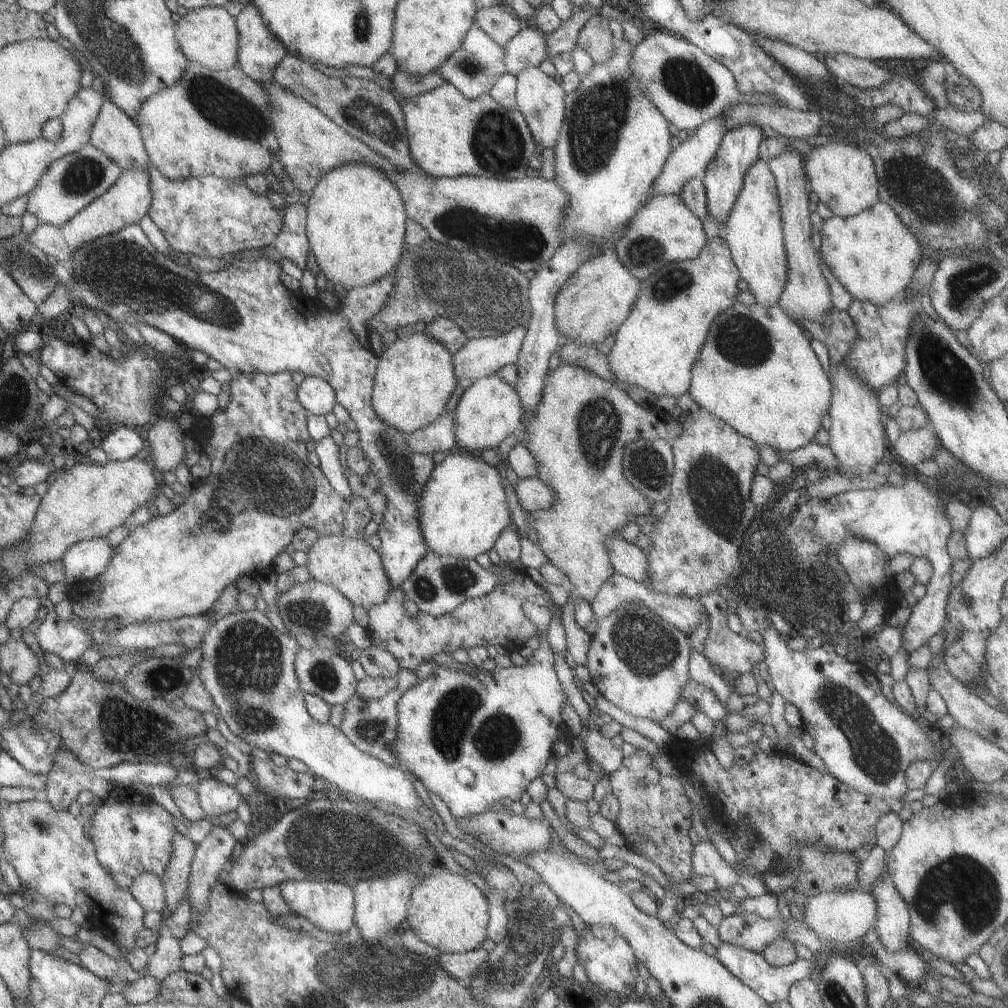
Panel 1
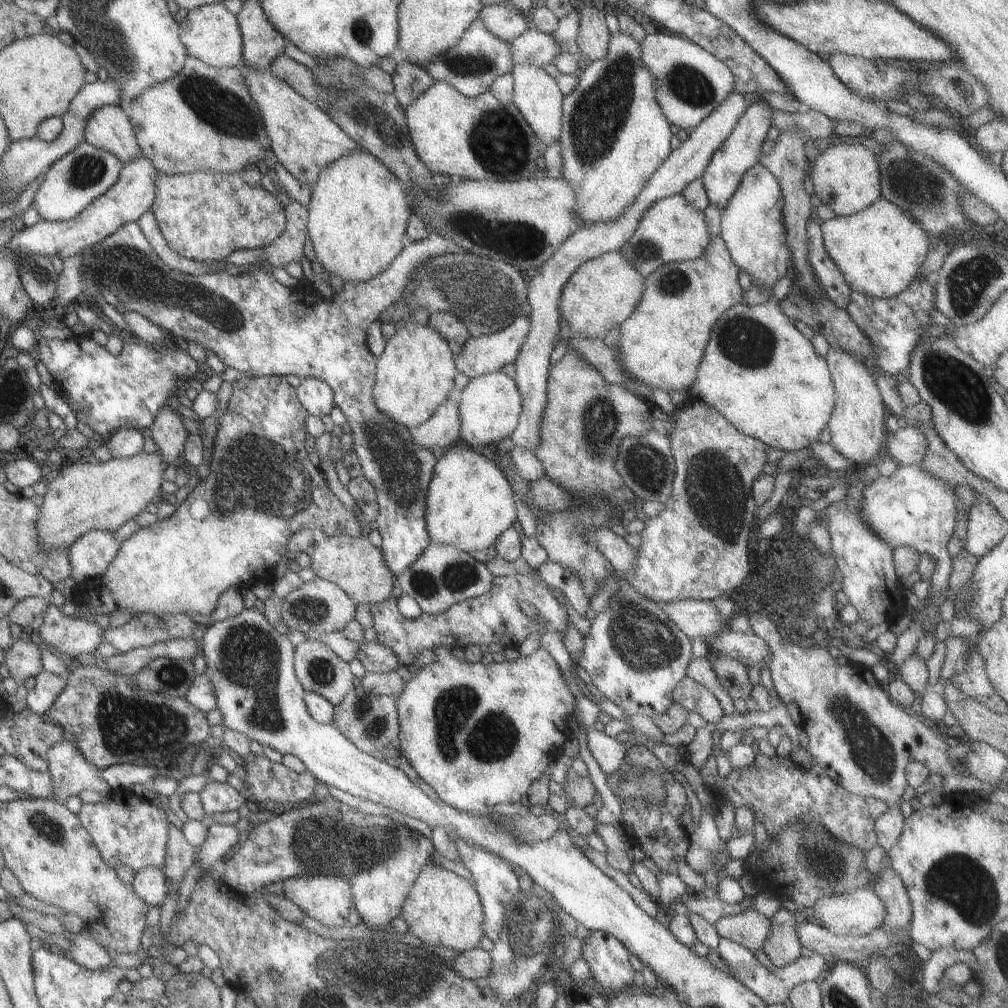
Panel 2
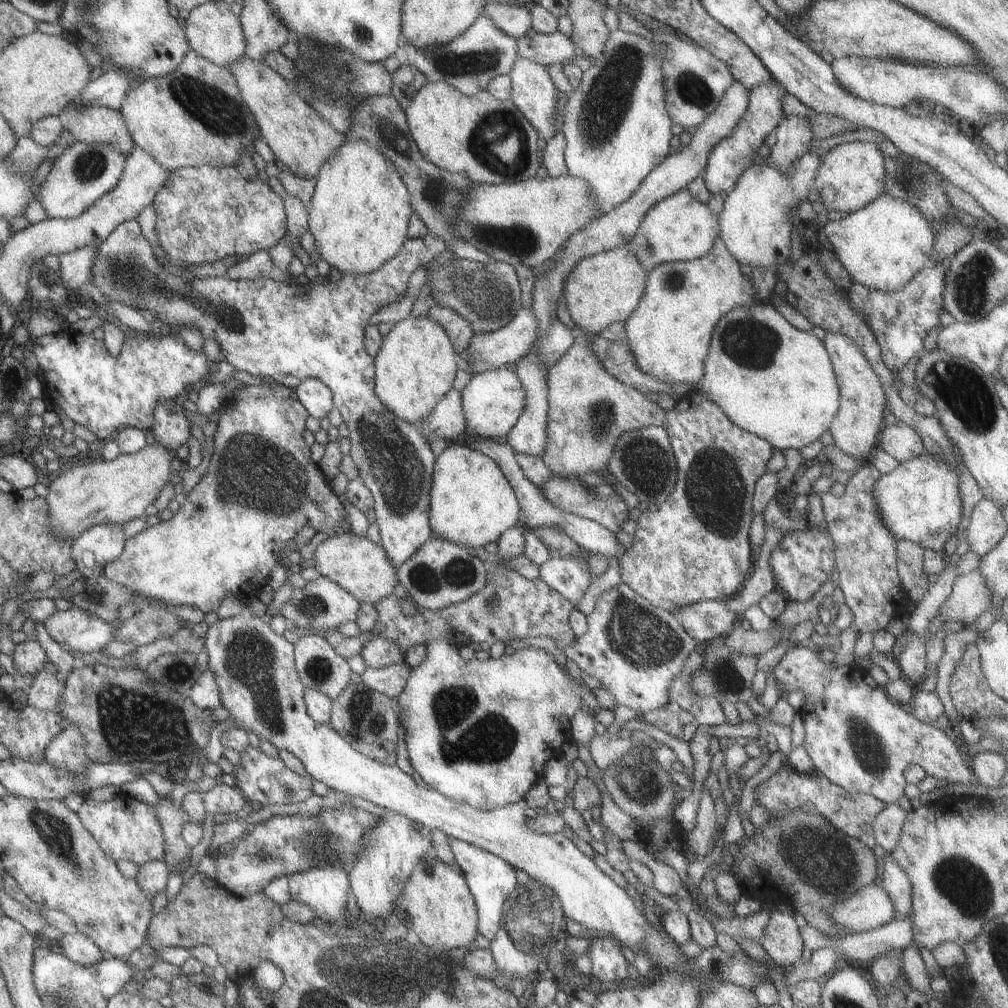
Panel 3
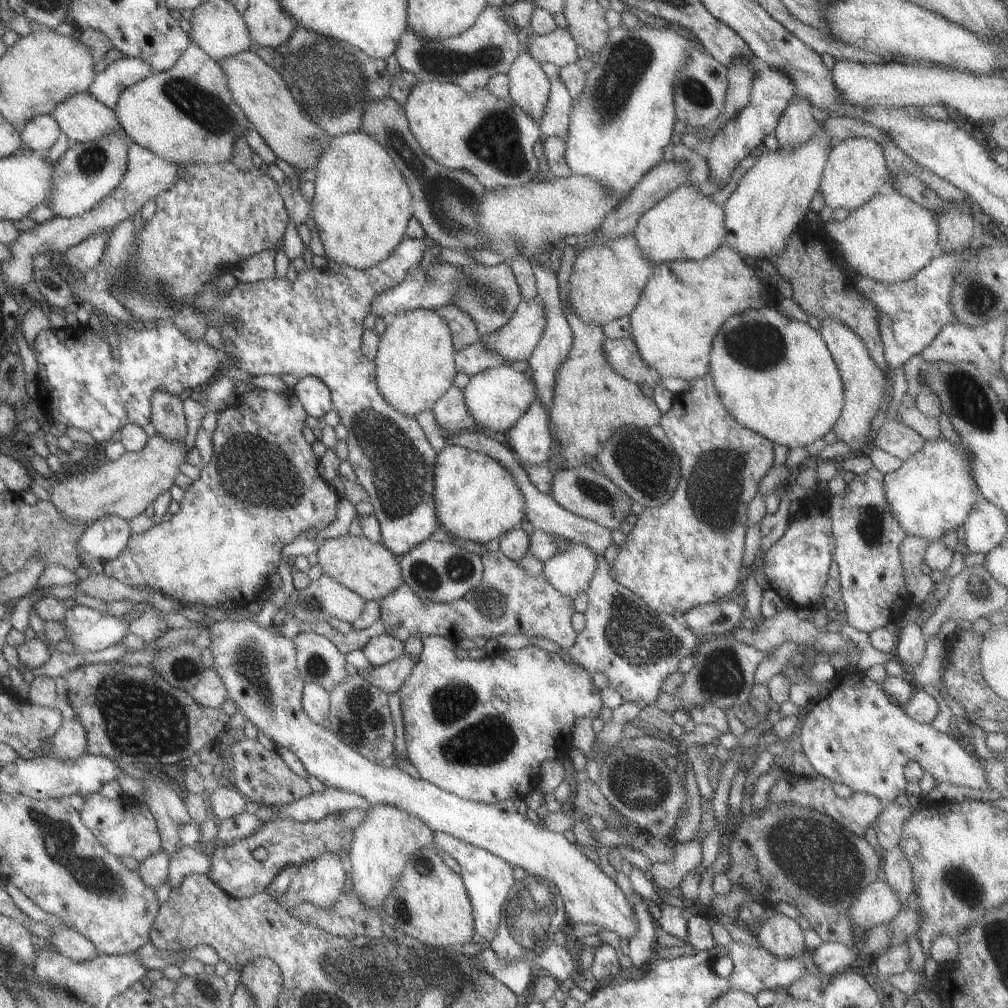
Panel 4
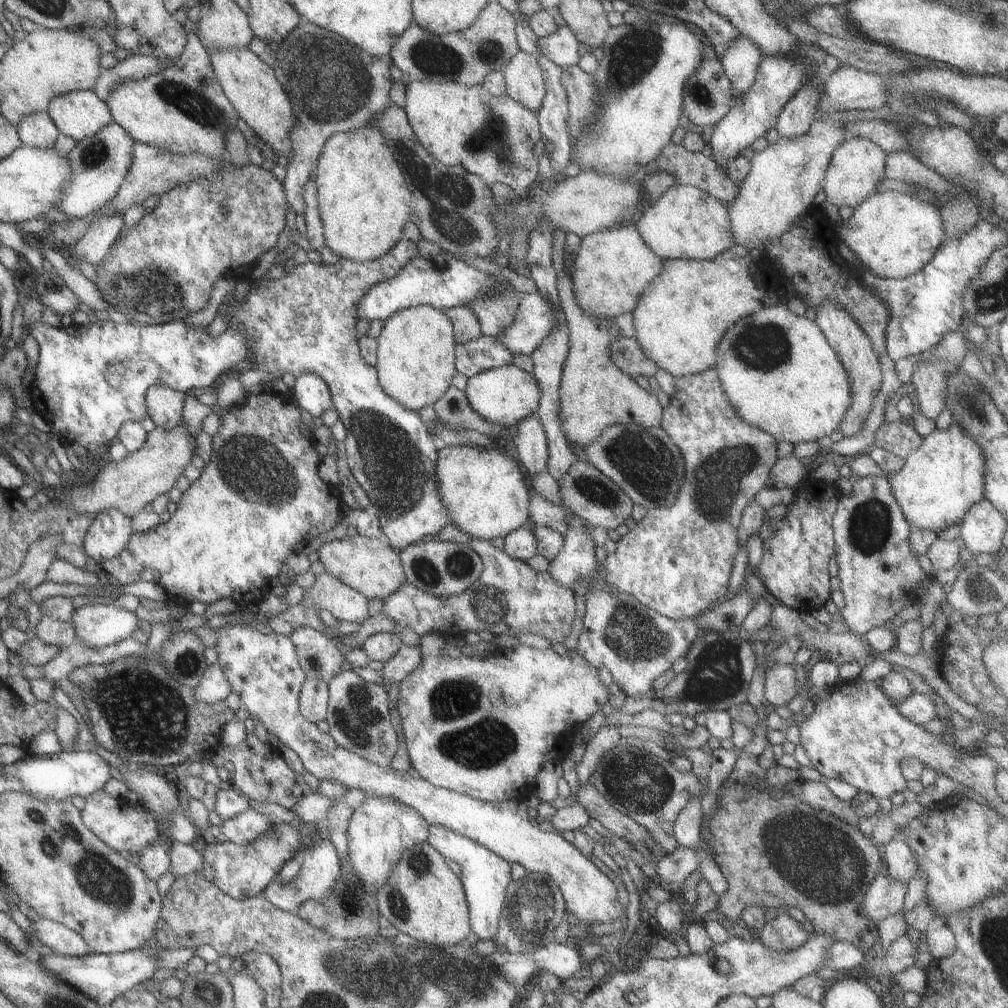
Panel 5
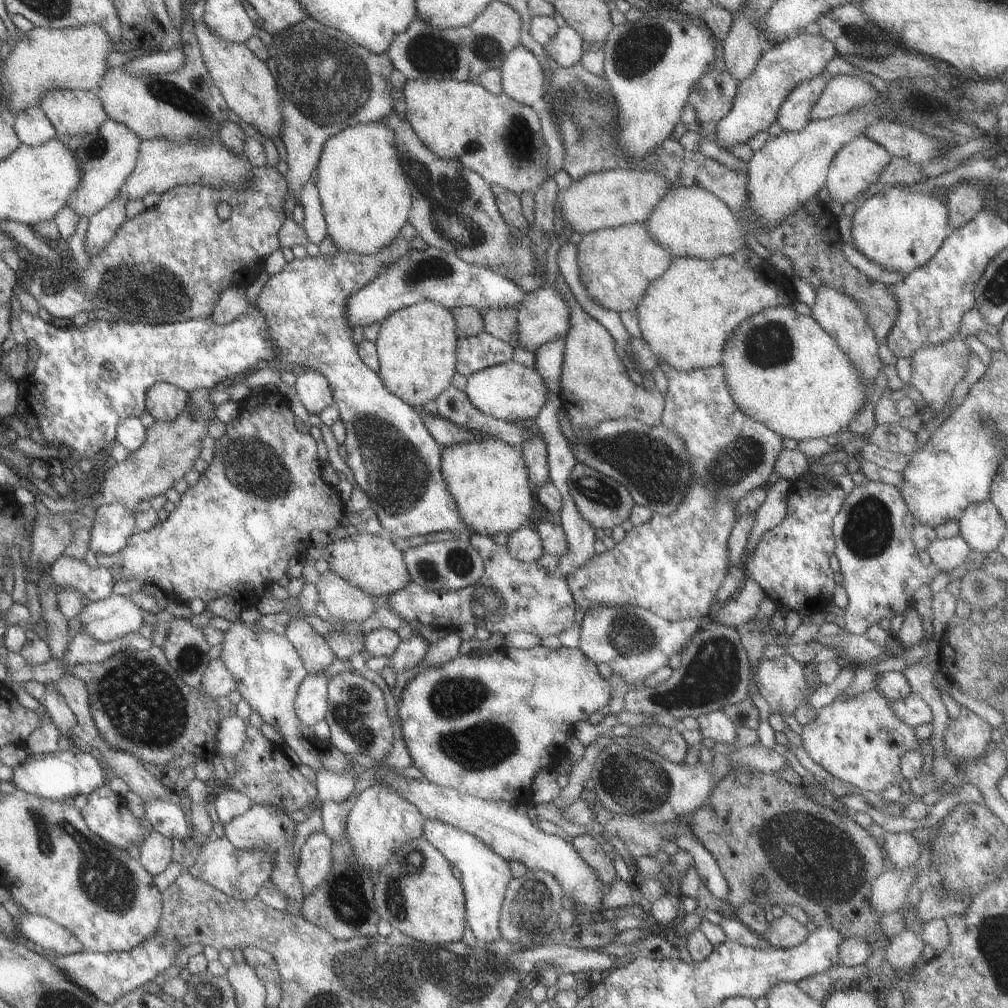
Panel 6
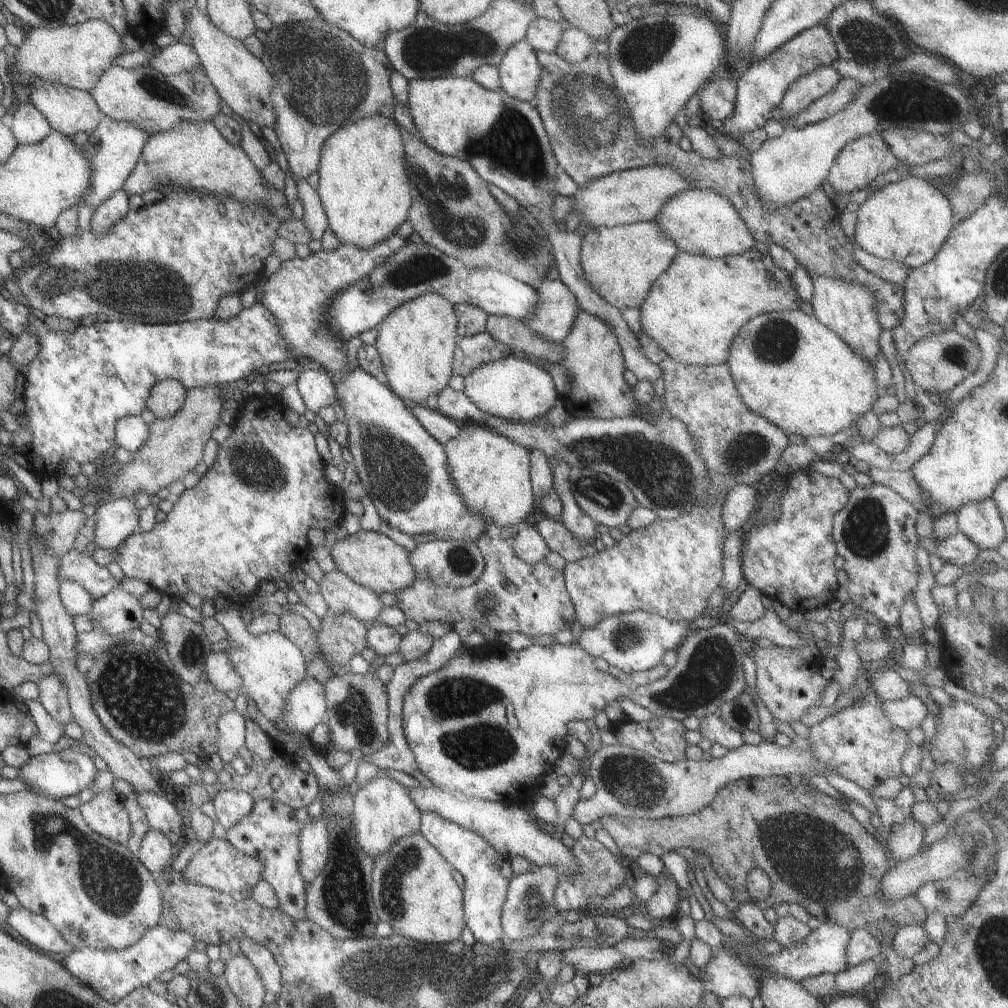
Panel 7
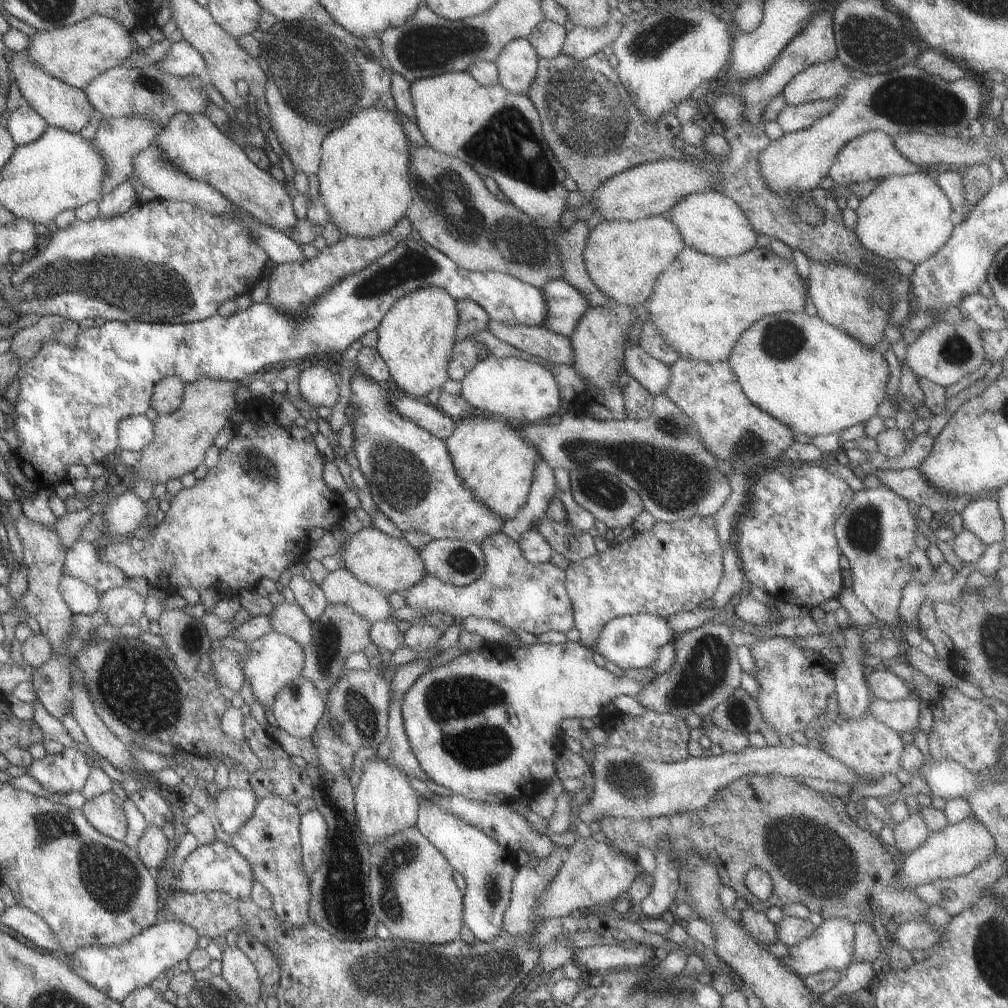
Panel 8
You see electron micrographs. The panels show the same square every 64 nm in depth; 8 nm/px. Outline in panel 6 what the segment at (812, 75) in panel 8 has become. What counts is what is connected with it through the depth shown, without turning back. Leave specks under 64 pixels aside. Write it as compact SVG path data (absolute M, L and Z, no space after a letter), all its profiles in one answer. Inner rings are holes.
M824 70L815 76L799 82L783 100L783 104L777 111L775 123L781 128L781 132L797 132L803 130L809 124L809 110L819 98L825 82L831 77Z

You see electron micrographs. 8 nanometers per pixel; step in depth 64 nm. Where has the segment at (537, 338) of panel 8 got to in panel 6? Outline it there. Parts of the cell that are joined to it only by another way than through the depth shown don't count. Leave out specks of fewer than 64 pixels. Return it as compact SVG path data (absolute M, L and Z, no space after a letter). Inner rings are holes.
M513 308L479 310L483 320L483 332L517 347L517 319Z

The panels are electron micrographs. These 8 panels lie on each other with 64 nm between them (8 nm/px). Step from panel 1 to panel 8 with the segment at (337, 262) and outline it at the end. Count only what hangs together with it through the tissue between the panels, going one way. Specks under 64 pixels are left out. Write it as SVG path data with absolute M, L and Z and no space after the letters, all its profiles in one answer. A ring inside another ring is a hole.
M381 106L361 108L323 138L315 172L318 199L341 236L373 238L387 233L405 216L412 199L407 178L408 144L399 116Z

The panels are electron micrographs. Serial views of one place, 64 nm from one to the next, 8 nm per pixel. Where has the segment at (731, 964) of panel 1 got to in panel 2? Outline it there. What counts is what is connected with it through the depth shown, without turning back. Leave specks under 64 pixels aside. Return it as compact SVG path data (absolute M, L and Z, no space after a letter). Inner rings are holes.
M719 937L715 950L719 954L721 961L732 972L731 976L740 984L743 984L752 994L755 994L755 997L759 998L765 1005L783 1003L783 1000L788 998L789 990L795 984L802 981L815 981L823 971L823 968L825 968L825 965L830 966L833 961L827 955L812 953L808 958L800 956L795 962L791 962L779 969L775 968L775 972L769 972L757 962L751 951L725 938Z

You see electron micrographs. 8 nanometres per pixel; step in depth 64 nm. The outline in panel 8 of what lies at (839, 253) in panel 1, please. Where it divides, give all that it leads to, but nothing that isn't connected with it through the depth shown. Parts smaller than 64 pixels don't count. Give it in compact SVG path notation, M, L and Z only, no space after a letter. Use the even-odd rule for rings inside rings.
M925 172L879 179L855 211L855 238L867 252L885 260L903 258L913 266L935 254L955 225L949 200Z

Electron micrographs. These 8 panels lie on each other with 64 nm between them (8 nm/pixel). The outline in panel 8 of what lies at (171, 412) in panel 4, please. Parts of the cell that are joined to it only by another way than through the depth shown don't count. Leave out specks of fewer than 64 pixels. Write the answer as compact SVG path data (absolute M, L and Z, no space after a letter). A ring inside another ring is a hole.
M166 376L153 386L149 406L157 411L157 415L171 414L179 408L183 391L184 384L177 376Z

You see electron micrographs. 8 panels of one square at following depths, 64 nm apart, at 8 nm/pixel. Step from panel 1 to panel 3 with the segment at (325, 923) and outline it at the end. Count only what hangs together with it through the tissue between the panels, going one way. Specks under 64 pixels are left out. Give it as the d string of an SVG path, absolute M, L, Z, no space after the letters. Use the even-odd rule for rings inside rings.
M321 862L288 876L288 896L306 905L323 922L340 918L349 892L348 870Z

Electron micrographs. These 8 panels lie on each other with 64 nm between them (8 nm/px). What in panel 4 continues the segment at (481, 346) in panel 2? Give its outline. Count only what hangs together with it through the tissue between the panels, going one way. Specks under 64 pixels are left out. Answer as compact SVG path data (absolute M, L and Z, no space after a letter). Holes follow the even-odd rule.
M534 297L529 302L522 299L511 319L500 330L477 341L496 351L505 364L510 364L530 356L545 326L546 314L539 299Z

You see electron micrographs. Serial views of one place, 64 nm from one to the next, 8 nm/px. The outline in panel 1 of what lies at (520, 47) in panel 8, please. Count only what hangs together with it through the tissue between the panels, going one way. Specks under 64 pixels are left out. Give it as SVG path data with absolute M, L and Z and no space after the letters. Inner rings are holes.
M538 66L523 68L514 77L516 109L523 115L533 142L545 148L552 148L560 134L564 113L563 101L566 94L561 89L561 80L545 75Z

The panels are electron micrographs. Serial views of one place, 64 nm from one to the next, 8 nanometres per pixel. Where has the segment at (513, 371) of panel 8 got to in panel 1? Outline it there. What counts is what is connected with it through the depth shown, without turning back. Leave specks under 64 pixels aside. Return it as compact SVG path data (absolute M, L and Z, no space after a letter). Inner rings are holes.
M495 373L475 379L463 390L453 412L455 449L476 455L483 450L497 449L503 438L519 427L520 423L520 402L517 393L507 382L503 382Z

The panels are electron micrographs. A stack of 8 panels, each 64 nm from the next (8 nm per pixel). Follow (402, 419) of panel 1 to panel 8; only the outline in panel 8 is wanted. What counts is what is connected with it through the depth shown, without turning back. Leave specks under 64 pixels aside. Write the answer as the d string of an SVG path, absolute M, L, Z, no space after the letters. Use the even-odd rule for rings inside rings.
M425 286L397 298L376 326L374 347L391 376L390 389L420 400L431 390L441 390L448 380L447 365L456 343L457 321L456 300L444 288Z

